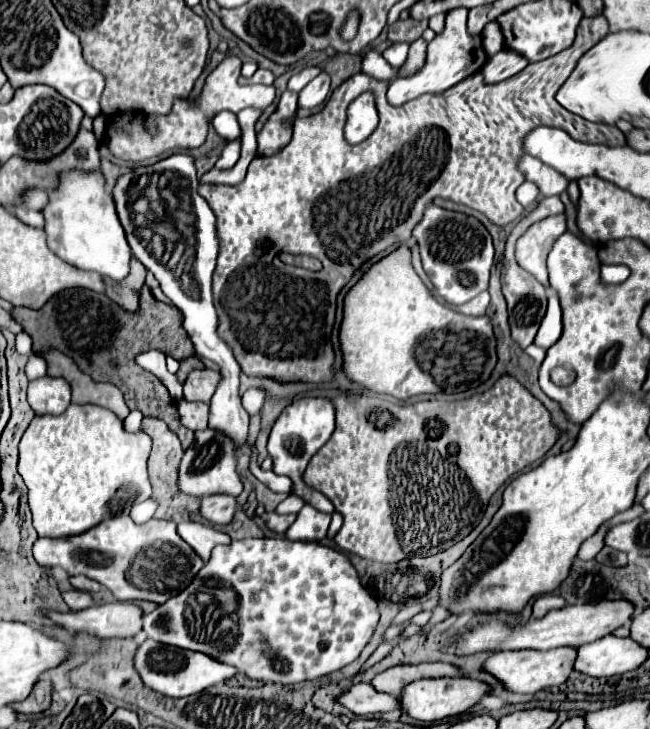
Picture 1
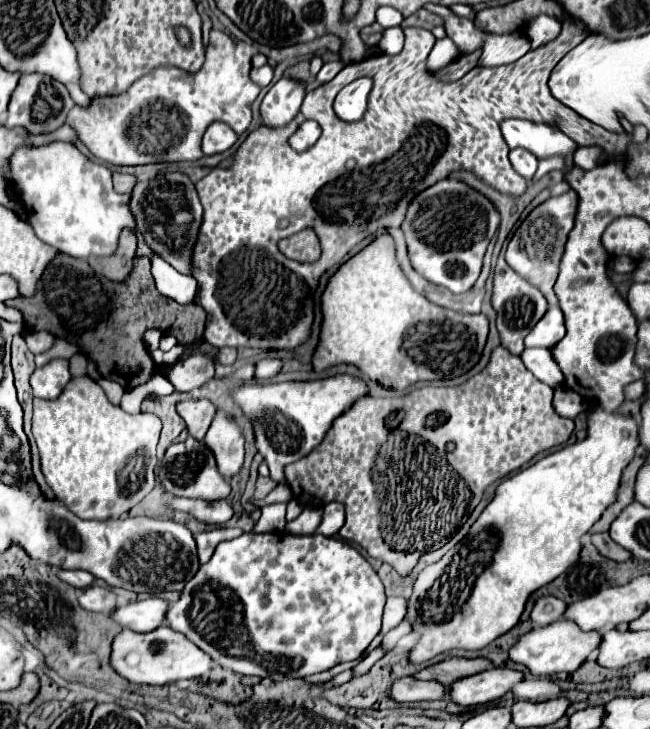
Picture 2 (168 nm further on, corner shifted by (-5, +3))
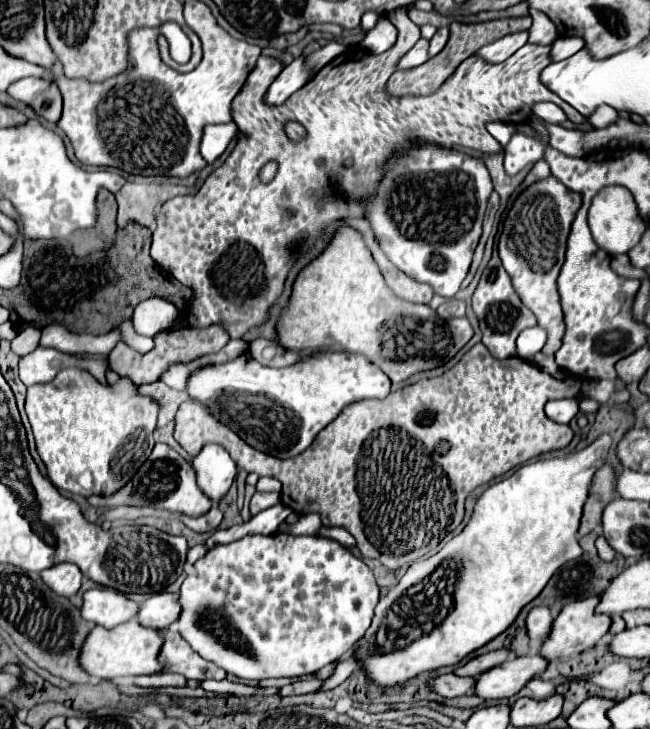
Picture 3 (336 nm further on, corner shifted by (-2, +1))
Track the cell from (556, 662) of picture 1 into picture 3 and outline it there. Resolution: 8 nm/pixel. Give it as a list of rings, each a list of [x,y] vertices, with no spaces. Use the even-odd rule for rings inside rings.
[[[597,596],[587,598],[587,600],[581,600],[581,602],[573,602],[573,604],[565,606],[559,612],[559,616],[555,618],[553,630],[549,632],[547,640],[541,644],[539,656],[545,658],[547,662],[553,662],[557,658],[567,658],[567,656],[573,656],[573,654],[581,654],[587,648],[591,648],[595,642],[599,642],[607,634],[607,630],[611,626],[611,618],[593,614],[595,606],[597,606]]]

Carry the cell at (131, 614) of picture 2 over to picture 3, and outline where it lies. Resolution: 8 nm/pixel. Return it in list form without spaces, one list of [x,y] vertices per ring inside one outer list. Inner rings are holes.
[[[157,592],[151,594],[145,604],[141,604],[137,612],[137,622],[145,628],[167,628],[177,620],[179,610],[179,596],[171,592]]]

